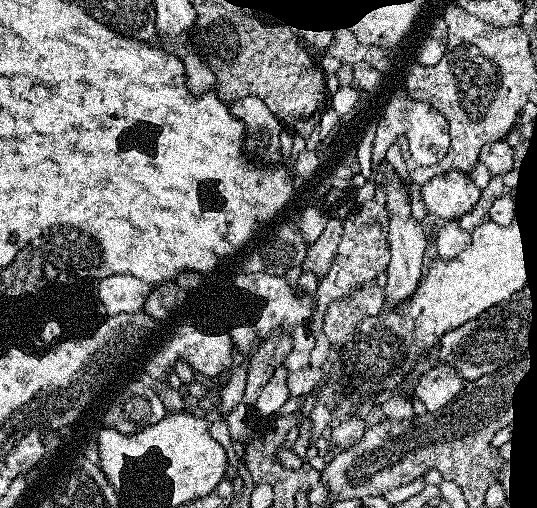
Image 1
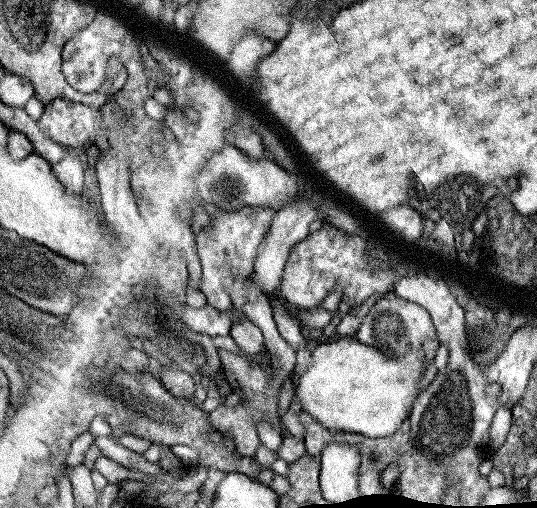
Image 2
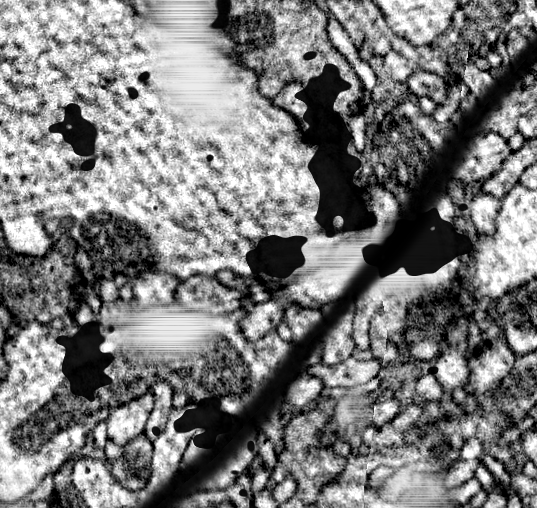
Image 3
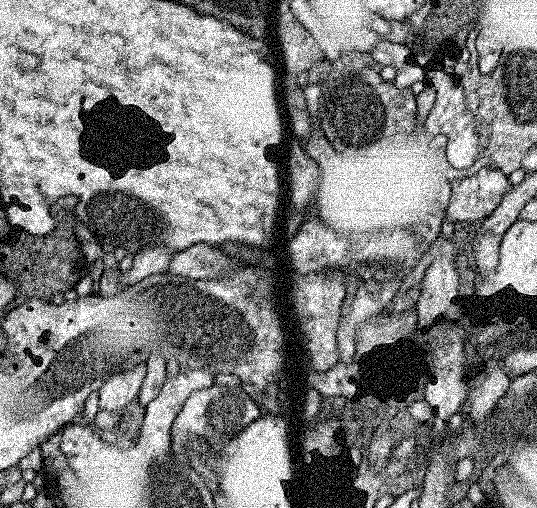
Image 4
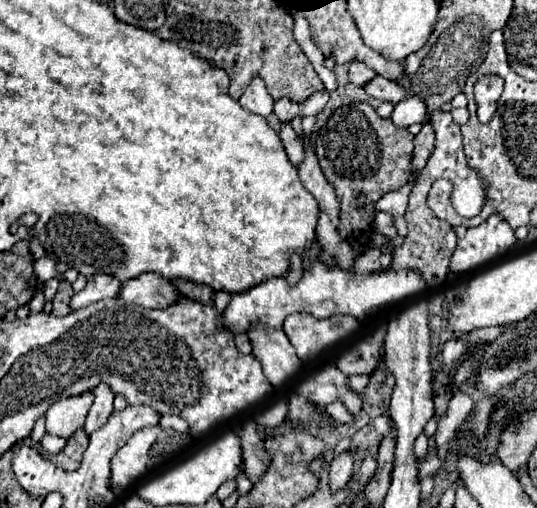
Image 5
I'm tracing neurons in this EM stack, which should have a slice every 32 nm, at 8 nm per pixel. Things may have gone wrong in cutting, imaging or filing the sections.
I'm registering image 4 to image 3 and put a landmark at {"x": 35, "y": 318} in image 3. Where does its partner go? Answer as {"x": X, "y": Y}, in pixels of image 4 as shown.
{"x": 36, "y": 293}

